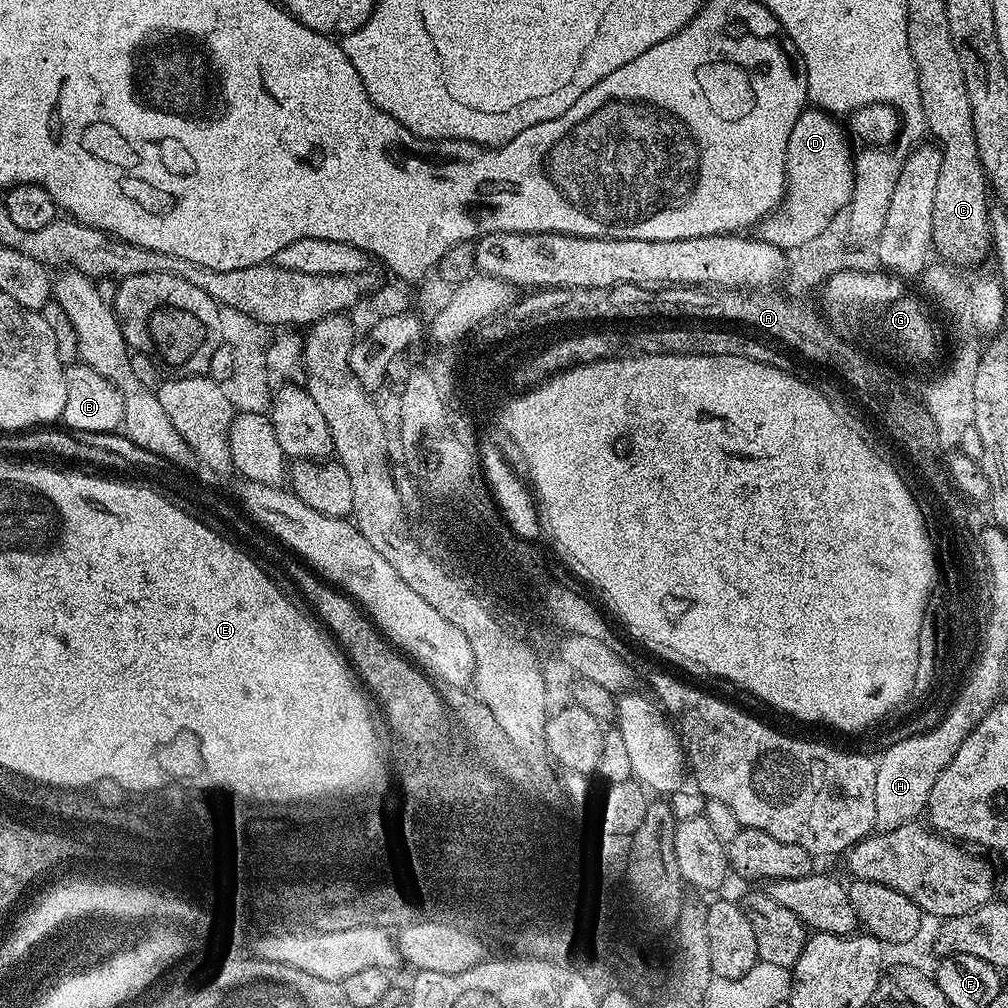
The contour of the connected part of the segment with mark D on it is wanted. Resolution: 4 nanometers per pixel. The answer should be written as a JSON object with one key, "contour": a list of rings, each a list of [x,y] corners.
{"contour":[[[812,106],[794,122],[790,142],[786,142],[784,198],[776,211],[760,221],[759,239],[790,250],[792,245],[820,232],[850,200],[855,189],[855,161],[850,152],[848,156],[846,138],[836,120],[835,115]]]}

